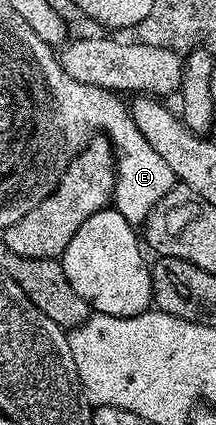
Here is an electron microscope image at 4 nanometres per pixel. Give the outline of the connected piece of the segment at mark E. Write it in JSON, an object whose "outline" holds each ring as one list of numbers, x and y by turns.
{"outline":[[118,96,107,101,107,105,103,105,103,109,99,109,99,113,95,115,99,117,99,129,102,125,111,125,111,131,106,136,116,151,113,208,125,215,130,225,142,226,158,201,176,185,173,171,169,171,169,163,165,163,165,159,161,159,161,155,157,155,157,151,153,151,153,147,145,143,145,135,137,131,128,106,124,102,122,105]]}

